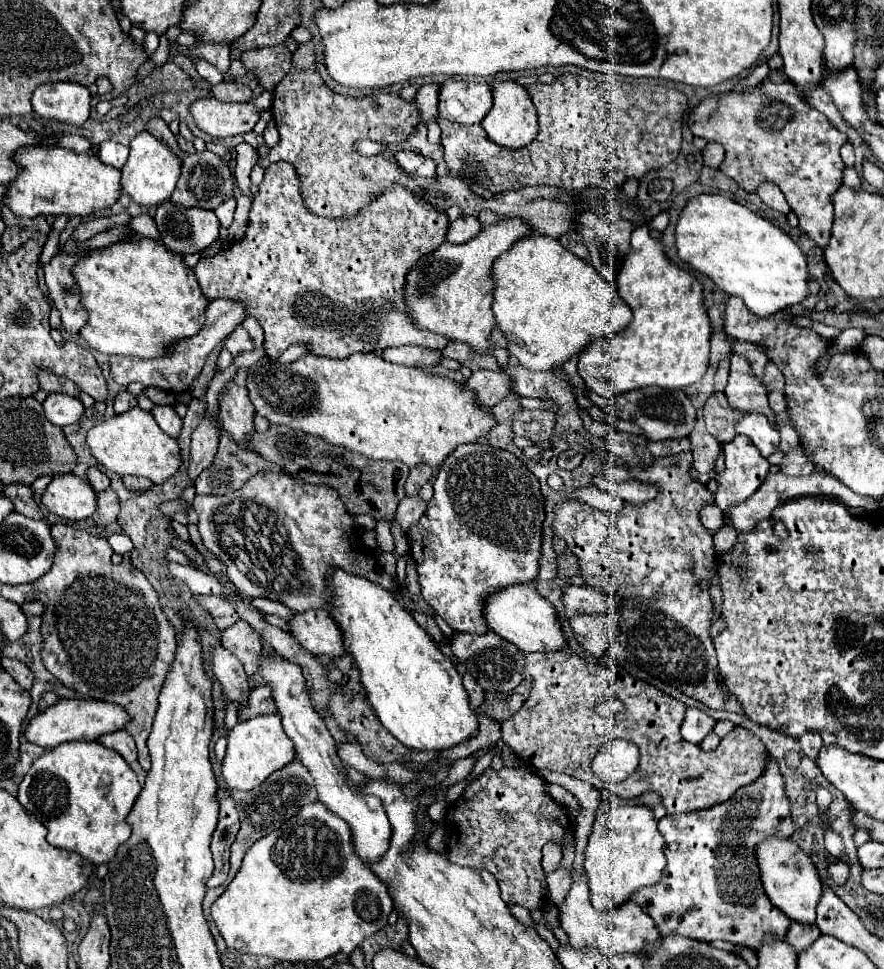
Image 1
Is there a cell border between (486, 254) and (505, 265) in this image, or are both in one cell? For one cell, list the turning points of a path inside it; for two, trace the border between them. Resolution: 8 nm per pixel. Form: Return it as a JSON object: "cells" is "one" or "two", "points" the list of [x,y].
{"cells":"two","points":[[496,326],[492,310],[495,290],[494,262],[501,255],[507,254],[507,251],[510,251],[517,241],[536,234]]}

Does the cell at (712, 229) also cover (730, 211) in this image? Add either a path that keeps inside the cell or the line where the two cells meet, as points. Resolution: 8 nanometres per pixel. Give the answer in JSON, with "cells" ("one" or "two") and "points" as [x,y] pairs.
{"cells":"one","points":[[720,219]]}

